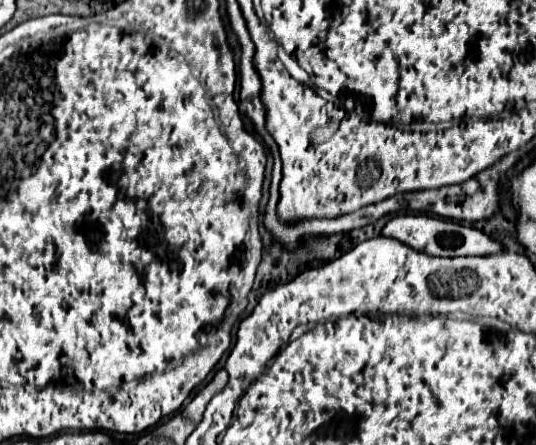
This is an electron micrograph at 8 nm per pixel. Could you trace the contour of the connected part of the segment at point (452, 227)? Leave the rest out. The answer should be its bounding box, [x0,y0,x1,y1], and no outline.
[381,215,503,257]

